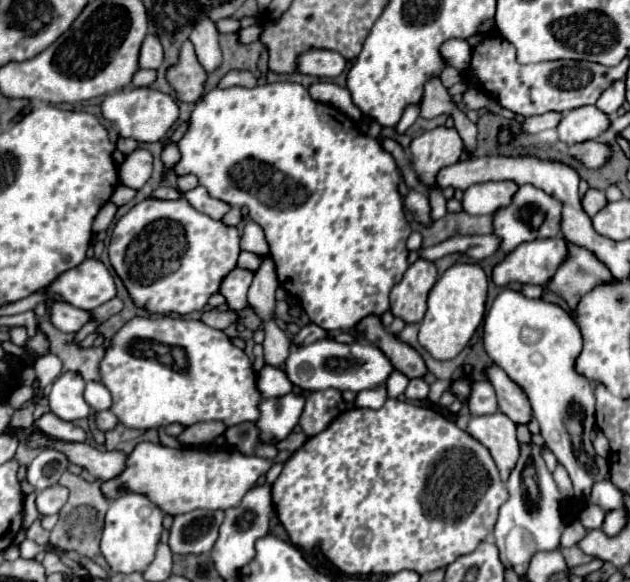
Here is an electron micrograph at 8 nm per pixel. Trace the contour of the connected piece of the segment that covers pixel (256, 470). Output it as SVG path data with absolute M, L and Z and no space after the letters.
M142 441L126 457L126 467L120 477L102 481L100 491L106 499L116 499L122 493L140 493L156 503L172 517L194 509L228 509L240 505L244 493L252 489L262 473L272 467L272 461L262 457L246 457L236 449L172 449L162 443Z

